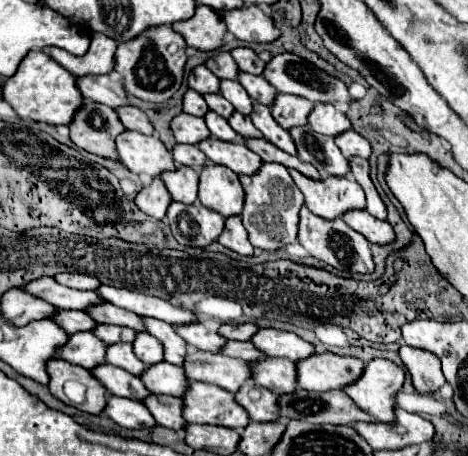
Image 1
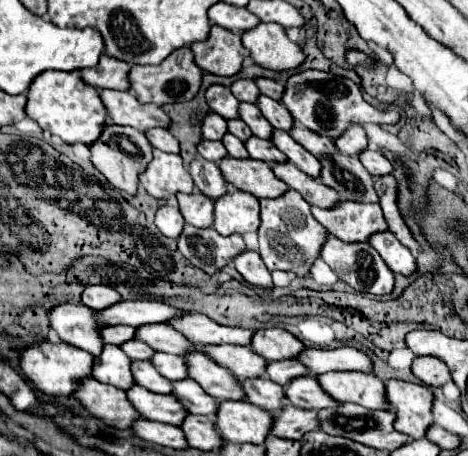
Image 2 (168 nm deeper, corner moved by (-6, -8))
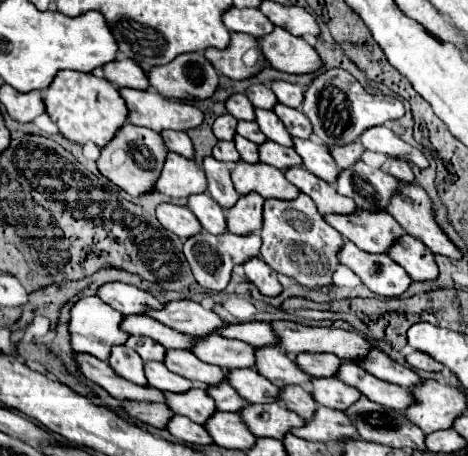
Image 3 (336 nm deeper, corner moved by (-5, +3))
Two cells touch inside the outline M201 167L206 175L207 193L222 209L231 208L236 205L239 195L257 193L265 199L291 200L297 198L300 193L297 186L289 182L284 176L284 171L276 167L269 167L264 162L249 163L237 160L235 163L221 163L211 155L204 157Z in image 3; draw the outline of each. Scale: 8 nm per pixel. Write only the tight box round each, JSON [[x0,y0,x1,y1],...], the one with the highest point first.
[[201,155,239,209],[231,160,300,200]]

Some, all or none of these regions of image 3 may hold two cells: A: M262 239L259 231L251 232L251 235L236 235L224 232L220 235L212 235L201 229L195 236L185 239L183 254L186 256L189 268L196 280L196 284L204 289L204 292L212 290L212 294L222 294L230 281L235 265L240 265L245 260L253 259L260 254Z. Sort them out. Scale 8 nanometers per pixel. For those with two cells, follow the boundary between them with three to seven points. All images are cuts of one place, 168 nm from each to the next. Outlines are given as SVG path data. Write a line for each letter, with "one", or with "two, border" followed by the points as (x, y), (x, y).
A: one

